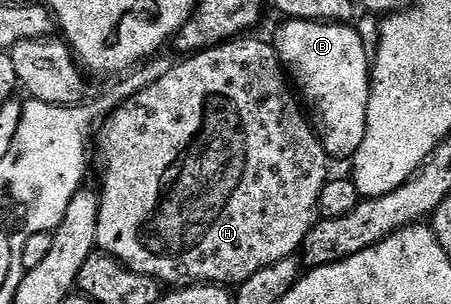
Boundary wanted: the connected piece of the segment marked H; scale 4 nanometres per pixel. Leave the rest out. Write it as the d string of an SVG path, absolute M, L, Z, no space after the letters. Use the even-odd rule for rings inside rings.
M253 37L226 40L219 46L190 53L186 57L189 59L174 64L163 80L155 80L151 88L143 88L143 92L131 96L131 100L124 102L100 123L99 142L101 138L101 158L105 161L105 171L101 174L99 185L101 203L97 221L97 250L102 254L110 254L131 268L131 272L151 276L169 288L202 284L236 288L243 284L243 280L251 280L251 276L255 276L255 272L262 268L279 264L279 260L284 258L294 257L300 251L307 232L311 232L319 220L317 201L319 192L323 192L325 183L331 177L331 159L325 153L314 123L309 123L301 111L302 103L287 77L285 67L281 65L276 45L272 41L260 42Z

